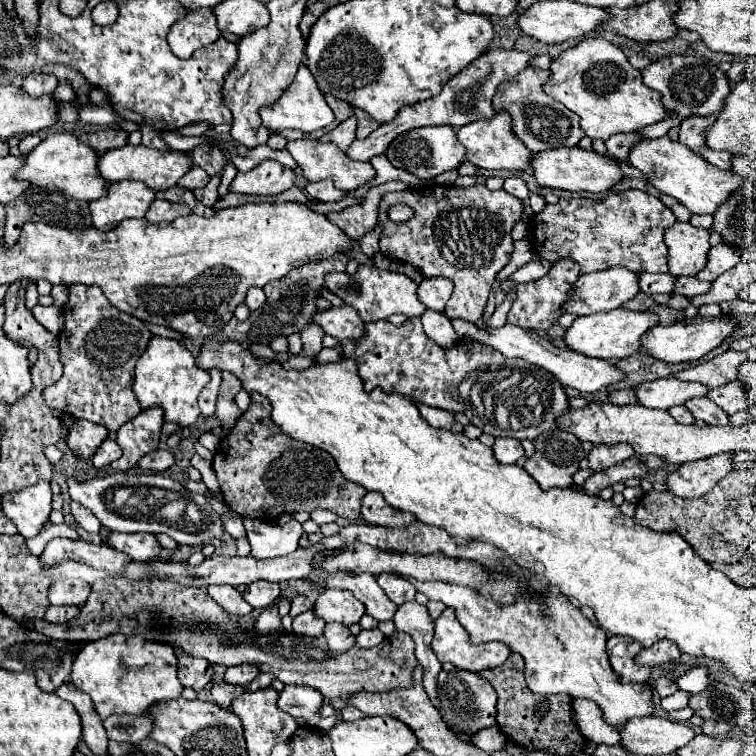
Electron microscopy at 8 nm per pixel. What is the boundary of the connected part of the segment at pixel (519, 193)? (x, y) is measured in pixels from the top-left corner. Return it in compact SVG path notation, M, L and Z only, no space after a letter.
M519 177L505 179L505 187L503 187L503 189L505 189L507 193L511 193L511 195L515 195L515 197L523 199L523 201L527 201L527 199L529 199L529 189L527 189L525 181L523 181L523 179L519 179Z

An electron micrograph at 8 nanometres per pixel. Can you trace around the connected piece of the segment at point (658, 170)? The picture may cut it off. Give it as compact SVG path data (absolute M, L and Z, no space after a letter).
M669 137L661 139L645 139L629 153L629 163L637 167L653 187L661 193L675 197L683 203L691 213L707 213L713 215L719 205L723 205L735 189L745 185L745 179L733 171L721 171L715 165L707 163L699 153L685 147L679 141L671 141Z

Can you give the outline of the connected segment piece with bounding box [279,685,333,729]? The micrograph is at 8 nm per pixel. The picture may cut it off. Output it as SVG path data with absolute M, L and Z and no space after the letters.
M285 685L285 689L279 693L279 707L293 717L305 719L311 727L329 729L333 725L333 721L325 723L323 717L319 715L323 707L323 695L313 687Z

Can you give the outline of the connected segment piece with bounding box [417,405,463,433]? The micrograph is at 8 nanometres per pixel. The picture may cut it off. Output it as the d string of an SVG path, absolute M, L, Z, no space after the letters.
M417 405L421 415L425 417L425 421L431 425L431 427L437 427L437 429L447 429L447 431L453 431L453 433L461 433L463 431L463 425L455 421L455 417L449 413L449 411L443 411L443 409L435 409L435 407L427 407L427 405Z

